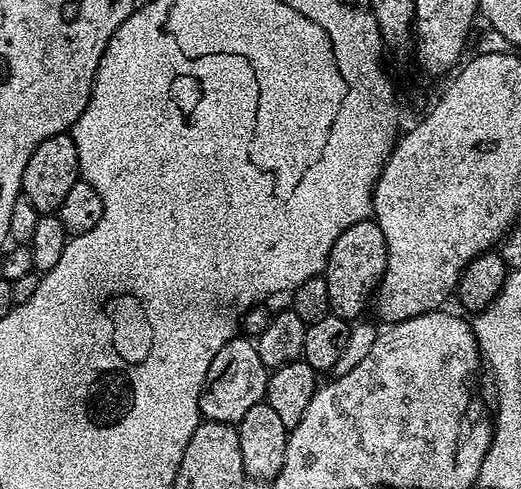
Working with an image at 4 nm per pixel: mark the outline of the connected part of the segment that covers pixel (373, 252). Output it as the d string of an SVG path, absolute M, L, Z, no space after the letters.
M369 219L346 227L338 239L334 239L334 247L328 256L328 265L322 276L329 292L329 310L336 317L360 319L365 316L364 308L369 308L374 294L377 292L380 278L386 271L386 235L382 235L382 227L375 220Z

